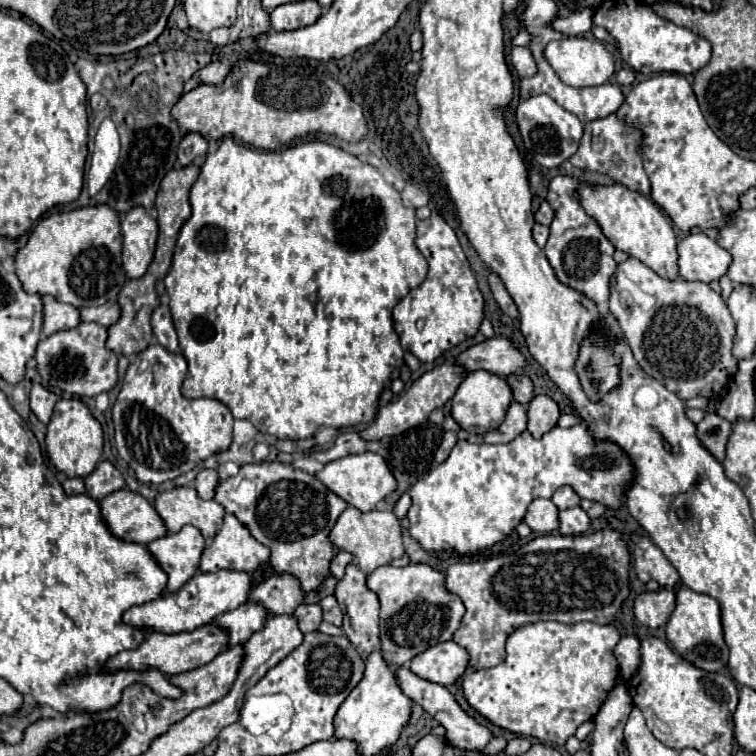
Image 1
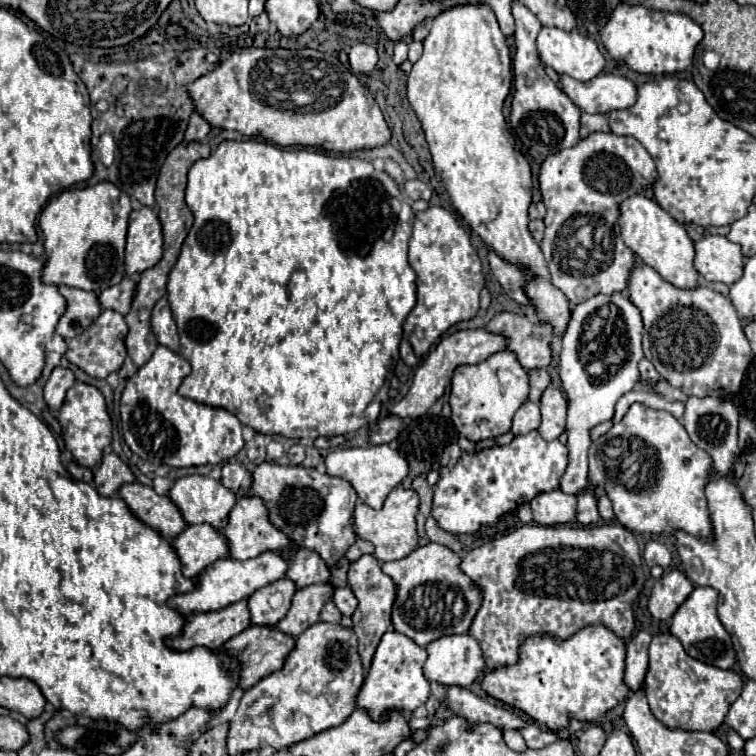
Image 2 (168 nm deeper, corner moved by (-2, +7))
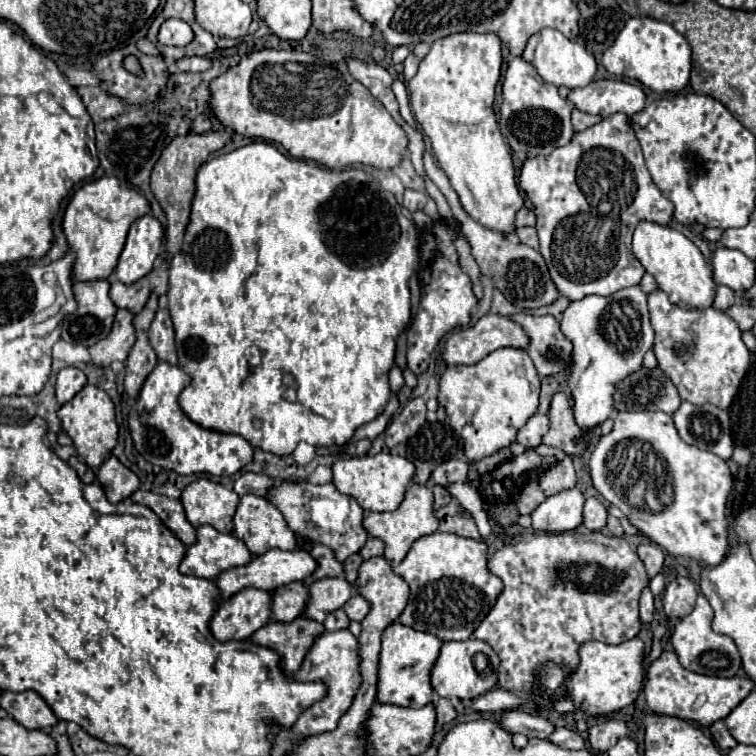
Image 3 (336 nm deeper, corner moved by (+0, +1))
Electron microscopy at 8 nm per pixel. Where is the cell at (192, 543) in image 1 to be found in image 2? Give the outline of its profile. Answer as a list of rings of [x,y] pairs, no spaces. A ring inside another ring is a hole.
[[[209,524],[187,526],[179,536],[171,538],[171,546],[179,556],[183,576],[191,580],[195,580],[205,566],[225,558],[229,552],[223,534]]]

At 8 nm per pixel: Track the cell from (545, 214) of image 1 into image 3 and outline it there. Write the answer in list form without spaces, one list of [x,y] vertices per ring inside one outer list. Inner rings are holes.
[[[521,208],[515,216],[515,226],[535,226],[535,214],[527,208]]]

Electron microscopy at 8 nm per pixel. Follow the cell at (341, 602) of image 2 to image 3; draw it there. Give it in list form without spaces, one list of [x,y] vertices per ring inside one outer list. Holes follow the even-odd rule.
[[[355,594],[355,596],[343,606],[343,610],[347,612],[349,620],[357,620],[357,622],[361,622],[361,620],[369,614],[371,604],[369,604],[361,594]]]

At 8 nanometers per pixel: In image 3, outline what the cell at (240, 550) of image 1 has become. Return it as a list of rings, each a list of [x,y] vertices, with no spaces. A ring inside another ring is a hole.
[[[255,494],[241,496],[233,522],[235,536],[245,540],[253,556],[265,554],[271,548],[293,550],[297,544],[295,532],[287,526],[283,514],[267,498]]]

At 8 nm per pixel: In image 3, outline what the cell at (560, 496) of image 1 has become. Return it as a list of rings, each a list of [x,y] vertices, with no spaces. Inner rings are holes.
[[[631,286],[611,296],[591,294],[579,302],[571,302],[563,314],[561,330],[573,342],[569,388],[575,400],[575,422],[581,430],[589,430],[611,416],[615,384],[639,370],[643,354],[653,346],[647,294],[639,286]]]

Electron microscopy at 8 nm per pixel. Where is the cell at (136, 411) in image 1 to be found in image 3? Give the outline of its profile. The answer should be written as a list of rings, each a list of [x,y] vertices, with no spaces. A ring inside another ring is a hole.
[[[159,362],[155,366],[155,370],[143,384],[137,404],[129,412],[129,428],[135,448],[151,464],[161,466],[165,470],[173,470],[181,476],[199,472],[231,476],[253,462],[253,446],[241,436],[205,430],[191,422],[177,404],[181,390],[189,382],[189,376],[179,366],[171,366],[167,362]]]

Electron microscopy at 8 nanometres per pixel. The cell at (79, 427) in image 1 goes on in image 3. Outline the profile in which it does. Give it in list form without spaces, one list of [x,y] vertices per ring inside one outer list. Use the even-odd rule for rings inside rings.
[[[87,384],[71,402],[63,404],[57,412],[63,430],[71,436],[77,454],[91,466],[99,466],[107,454],[117,446],[117,436],[119,436],[119,426],[115,422],[115,404],[111,402],[109,394],[105,390],[99,390],[97,386]]]

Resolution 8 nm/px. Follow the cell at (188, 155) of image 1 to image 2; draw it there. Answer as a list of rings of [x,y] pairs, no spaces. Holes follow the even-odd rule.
[[[195,112],[189,118],[189,126],[187,126],[187,132],[185,132],[185,140],[187,142],[203,142],[207,138],[209,130],[211,130],[211,126]]]

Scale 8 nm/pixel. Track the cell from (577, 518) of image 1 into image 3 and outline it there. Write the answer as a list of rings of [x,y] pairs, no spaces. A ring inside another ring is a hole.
[[[587,498],[583,516],[585,516],[585,522],[583,522],[585,528],[601,530],[607,524],[607,506],[599,498]]]

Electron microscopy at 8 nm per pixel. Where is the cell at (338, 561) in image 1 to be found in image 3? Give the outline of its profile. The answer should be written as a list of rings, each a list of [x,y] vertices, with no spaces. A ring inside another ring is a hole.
[[[369,536],[367,538],[367,544],[363,546],[363,550],[361,550],[361,556],[363,556],[363,560],[369,560],[369,558],[373,558],[373,556],[381,556],[383,554],[383,540],[379,540],[379,538],[373,538],[373,536]]]

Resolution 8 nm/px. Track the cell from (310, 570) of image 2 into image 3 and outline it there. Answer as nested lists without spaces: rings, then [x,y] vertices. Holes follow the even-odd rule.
[[[315,544],[313,550],[311,550],[311,556],[319,562],[319,568],[315,570],[315,574],[305,580],[305,584],[311,584],[315,582],[317,578],[325,578],[325,576],[341,576],[343,574],[343,564],[335,558],[333,550],[323,546],[323,544]]]

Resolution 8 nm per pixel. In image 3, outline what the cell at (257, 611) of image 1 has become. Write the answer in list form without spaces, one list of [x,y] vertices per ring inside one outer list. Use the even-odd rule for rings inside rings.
[[[291,582],[273,592],[273,620],[275,622],[291,622],[305,612],[305,604],[309,598],[309,588],[303,582]]]

